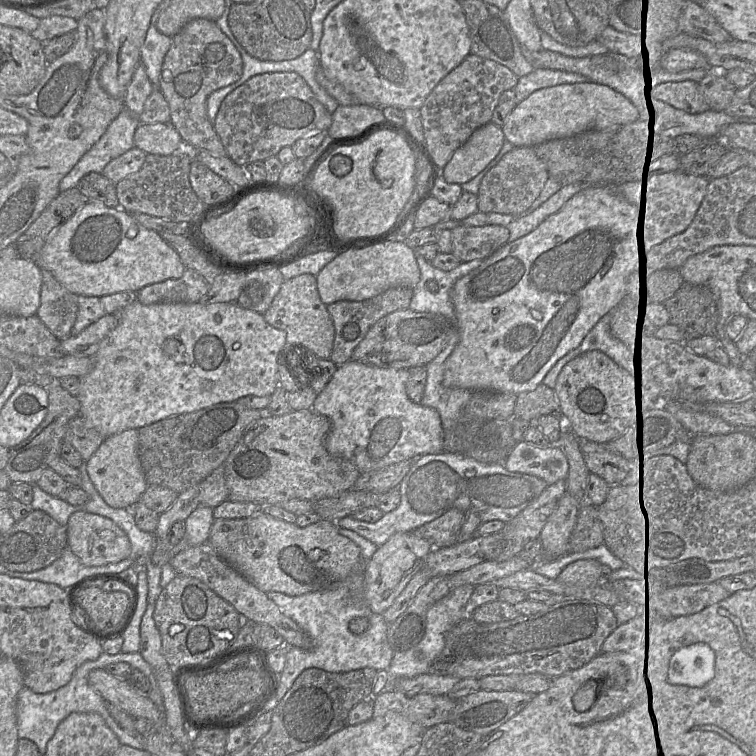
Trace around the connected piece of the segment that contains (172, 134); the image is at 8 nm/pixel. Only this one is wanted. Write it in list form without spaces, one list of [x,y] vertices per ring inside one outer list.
[[[170,122],[140,124],[134,134],[134,147],[146,154],[166,156],[183,149],[184,142]]]

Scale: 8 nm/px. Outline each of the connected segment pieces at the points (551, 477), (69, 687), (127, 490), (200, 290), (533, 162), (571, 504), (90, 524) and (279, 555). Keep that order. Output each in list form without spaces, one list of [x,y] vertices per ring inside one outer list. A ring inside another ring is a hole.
[[[519,440],[504,461],[510,472],[536,476],[547,485],[564,481],[568,473],[568,462],[557,445],[540,446]]]
[[[103,652],[97,659],[86,661],[77,667],[70,682],[65,686],[44,694],[34,693],[23,687],[17,696],[17,732],[19,739],[28,739],[35,743],[39,752],[45,754],[47,743],[53,737],[58,725],[73,712],[94,712],[103,717],[109,728],[115,733],[121,745],[128,745],[132,748],[144,750],[143,744],[127,733],[114,720],[107,710],[107,703],[102,696],[89,685],[88,676],[92,670],[105,668],[107,665],[118,662],[126,662],[133,669],[140,670],[147,677],[154,676],[150,664],[145,661],[140,652],[123,653],[110,655]]]
[[[128,429],[107,437],[92,457],[85,462],[96,490],[113,508],[132,509],[148,487],[138,453],[138,437],[137,429]]]
[[[186,269],[179,279],[167,279],[141,288],[137,300],[144,305],[196,303],[207,294],[211,285],[200,273]]]
[[[515,147],[481,180],[476,194],[478,211],[521,216],[539,196],[548,178],[546,166],[538,159],[533,147]]]
[[[567,492],[561,496],[538,537],[545,553],[563,556],[567,552],[567,544],[579,509],[580,500],[577,497]]]
[[[84,510],[74,512],[66,525],[68,547],[85,566],[104,566],[130,556],[131,545],[125,532],[111,519]]]
[[[262,509],[259,513],[246,518],[214,519],[208,543],[223,560],[265,593],[281,592],[298,596],[337,588],[350,580],[346,598],[358,600],[357,605],[368,605],[364,600],[363,563],[366,561],[363,561],[360,548],[338,532],[335,522],[321,519],[312,525],[300,527],[295,523],[276,519]]]

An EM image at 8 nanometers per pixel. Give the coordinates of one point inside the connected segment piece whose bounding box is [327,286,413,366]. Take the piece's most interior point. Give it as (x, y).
(352, 320)

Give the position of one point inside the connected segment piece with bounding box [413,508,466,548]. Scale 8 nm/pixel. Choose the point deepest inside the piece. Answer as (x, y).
(443, 531)

